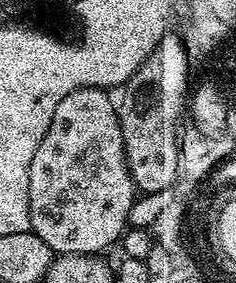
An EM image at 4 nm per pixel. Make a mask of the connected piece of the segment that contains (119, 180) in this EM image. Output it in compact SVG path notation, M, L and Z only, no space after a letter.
M80 88L76 92L68 92L68 96L64 96L64 100L60 100L60 104L56 104L56 112L52 112L52 124L48 124L48 132L44 136L44 140L40 140L40 148L36 148L36 152L32 156L32 164L28 168L30 230L36 236L40 236L40 240L44 240L44 244L48 244L48 248L55 255L101 255L103 252L106 252L102 250L108 249L113 242L115 245L127 229L128 208L132 208L136 197L136 188L134 182L130 179L130 170L126 167L126 149L122 143L122 133L120 132L120 124L118 123L118 111L112 98L110 102L110 98L106 94L109 93L102 88Z

